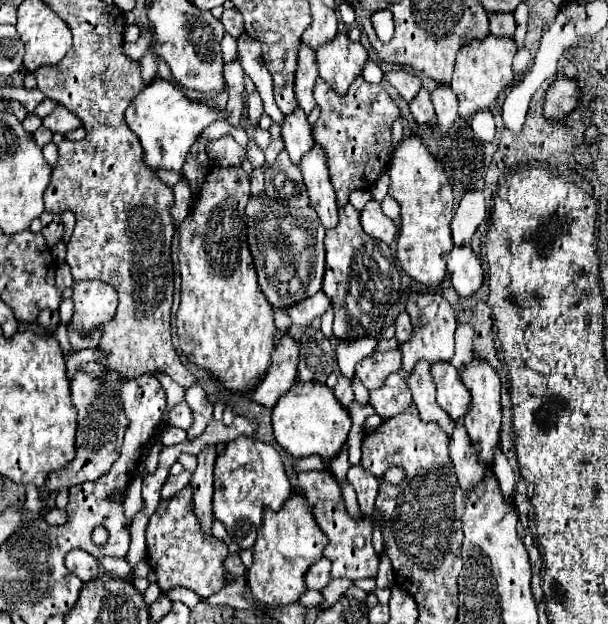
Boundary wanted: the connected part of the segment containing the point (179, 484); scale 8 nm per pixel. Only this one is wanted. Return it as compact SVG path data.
M184 470L181 474L178 475L168 475L166 483L162 485L162 495L164 499L170 499L174 497L180 489L184 489L186 485L190 484L192 477L192 472Z

